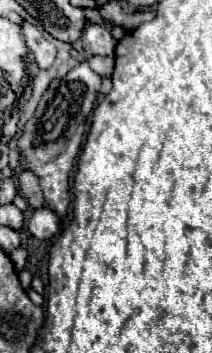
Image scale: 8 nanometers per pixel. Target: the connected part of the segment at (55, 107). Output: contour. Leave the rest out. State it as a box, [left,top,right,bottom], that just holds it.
[17,62,101,220]

